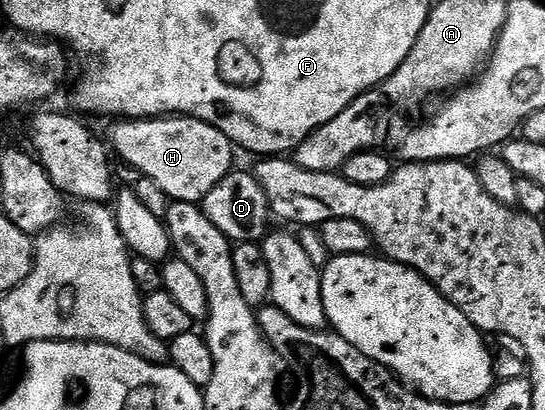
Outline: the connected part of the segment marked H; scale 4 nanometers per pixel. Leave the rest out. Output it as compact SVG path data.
M155 117L152 119L123 119L113 124L115 127L110 131L109 146L112 148L113 154L122 158L121 162L127 167L134 167L140 173L144 173L144 177L152 177L152 181L156 181L156 185L160 185L160 189L166 194L167 199L177 201L179 203L196 203L201 204L204 197L208 197L208 193L212 193L212 189L216 189L216 185L220 185L220 181L224 181L224 177L235 170L234 154L236 148L224 133L220 133L220 129L216 129L212 125L208 125L199 119L189 117Z

